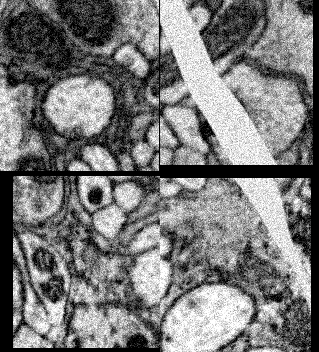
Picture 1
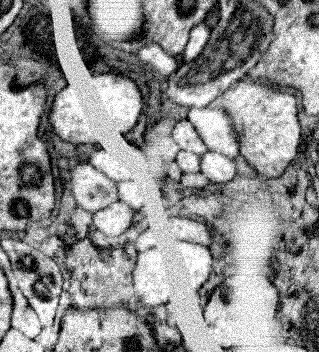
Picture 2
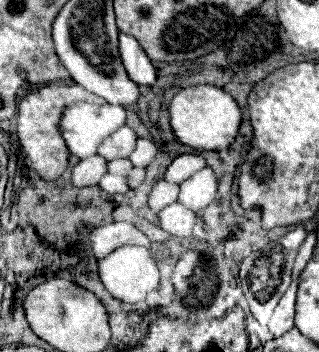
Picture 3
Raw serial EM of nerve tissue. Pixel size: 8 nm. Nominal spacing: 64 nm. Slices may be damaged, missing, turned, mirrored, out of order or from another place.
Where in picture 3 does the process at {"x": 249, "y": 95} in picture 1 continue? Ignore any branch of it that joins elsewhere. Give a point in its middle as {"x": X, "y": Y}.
{"x": 37, "y": 128}

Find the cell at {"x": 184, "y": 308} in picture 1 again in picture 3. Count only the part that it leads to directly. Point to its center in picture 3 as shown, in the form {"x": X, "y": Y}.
{"x": 70, "y": 320}

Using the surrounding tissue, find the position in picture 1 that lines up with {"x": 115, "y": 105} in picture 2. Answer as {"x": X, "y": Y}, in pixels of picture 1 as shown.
{"x": 93, "y": 110}

